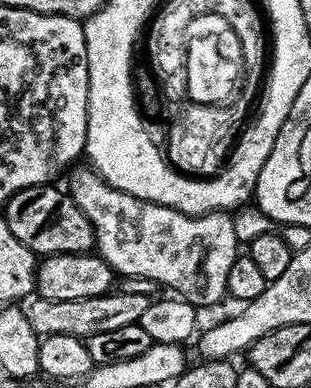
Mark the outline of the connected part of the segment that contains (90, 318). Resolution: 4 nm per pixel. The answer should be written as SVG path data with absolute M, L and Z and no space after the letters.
M112 292L85 300L45 300L35 296L26 303L25 311L35 334L64 334L86 340L97 332L109 332L112 328L125 328L125 324L139 322L152 300L149 296L133 296L133 292Z

